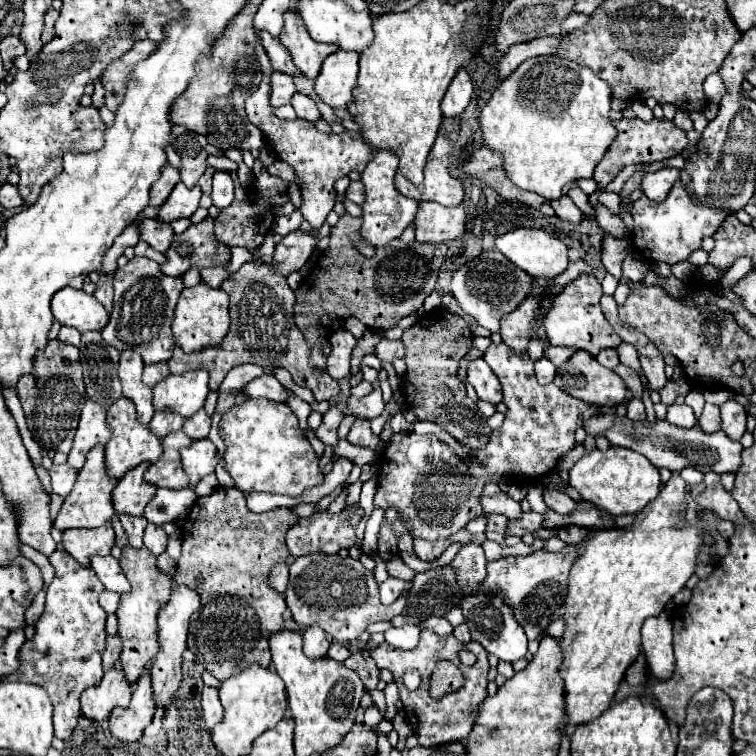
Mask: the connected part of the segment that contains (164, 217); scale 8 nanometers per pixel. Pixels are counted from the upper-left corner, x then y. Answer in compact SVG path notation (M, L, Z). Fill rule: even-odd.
M177 183L169 199L159 207L157 221L171 223L175 219L189 219L197 211L199 199L201 199L201 189L197 185L193 189L187 189L183 183Z

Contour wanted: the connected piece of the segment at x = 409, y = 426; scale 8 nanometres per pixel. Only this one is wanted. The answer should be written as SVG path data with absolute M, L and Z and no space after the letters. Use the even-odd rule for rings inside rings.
M395 413L391 417L391 429L395 433L411 433L413 431L413 423L409 423L401 413Z

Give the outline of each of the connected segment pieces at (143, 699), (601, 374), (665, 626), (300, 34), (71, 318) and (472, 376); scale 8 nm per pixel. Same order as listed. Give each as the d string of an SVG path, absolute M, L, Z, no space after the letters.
M145 671L133 687L129 709L115 709L109 715L109 731L115 739L123 743L139 741L143 729L151 723L153 713L155 713L155 703L153 703L151 677L149 671Z
M575 351L565 365L557 367L553 383L559 389L563 389L565 393L569 393L571 397L577 397L577 399L581 399L585 403L607 405L607 407L619 405L625 399L625 393L627 393L627 387L625 387L623 379L619 375L615 375L611 369L599 365L597 359L591 357L587 351Z
M663 611L657 617L649 617L643 623L641 629L643 635L643 653L647 657L647 663L651 667L651 675L659 679L669 679L675 667L673 659L673 645L671 645L671 635L673 635L673 625L669 615Z
M289 9L283 17L285 17L285 27L279 35L281 43L289 49L297 69L305 77L317 79L321 63L325 61L327 55L335 53L337 47L313 41L311 35L305 31L305 23L303 23L303 19L299 17L299 13L295 9Z
M63 287L53 295L51 309L55 321L67 327L75 327L79 333L101 331L109 321L109 313L103 309L103 305L83 289Z
M473 359L469 363L467 381L475 387L479 399L489 401L493 405L497 405L497 403L503 401L501 383L499 383L499 379L495 377L495 373L491 371L491 367L483 359Z

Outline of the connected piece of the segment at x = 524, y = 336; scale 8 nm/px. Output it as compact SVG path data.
M527 297L513 313L505 315L501 319L501 337L503 343L509 347L515 347L517 351L525 351L527 343L531 339L531 323L533 323L533 313L539 307L541 297Z

